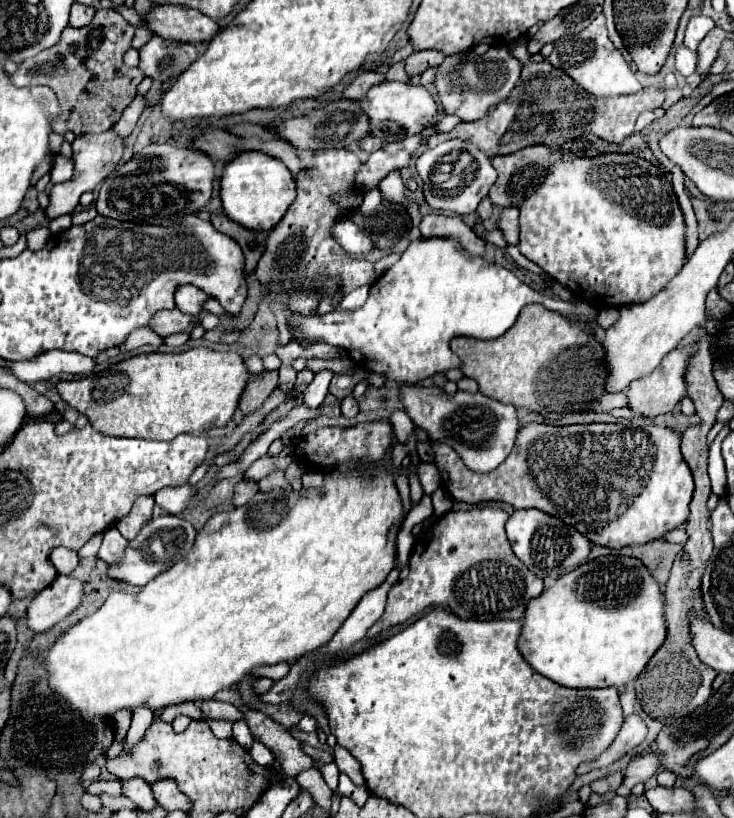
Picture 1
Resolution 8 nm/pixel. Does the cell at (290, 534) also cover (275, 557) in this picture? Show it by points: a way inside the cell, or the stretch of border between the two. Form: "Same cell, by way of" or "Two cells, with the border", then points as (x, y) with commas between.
Same cell, by way of (287, 547)

